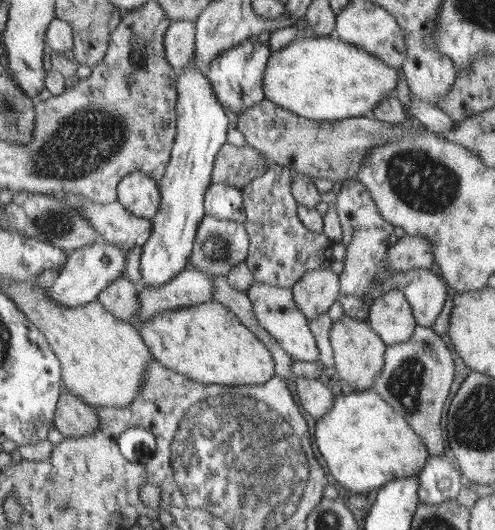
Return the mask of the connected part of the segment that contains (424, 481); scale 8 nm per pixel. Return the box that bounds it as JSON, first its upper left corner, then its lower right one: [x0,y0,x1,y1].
[417,451,460,505]

